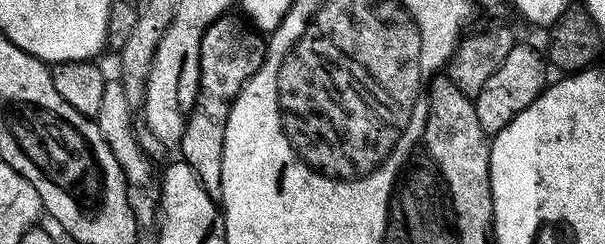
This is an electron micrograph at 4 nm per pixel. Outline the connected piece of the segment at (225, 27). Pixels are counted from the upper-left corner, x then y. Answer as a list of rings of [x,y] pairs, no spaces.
[[[232,18],[215,19],[206,33],[202,33],[200,84],[178,144],[178,151],[184,154],[181,155],[183,162],[188,163],[190,169],[198,173],[201,181],[212,189],[219,188],[220,185],[224,134],[232,103],[240,96],[249,77],[262,65],[266,50],[266,39],[260,31],[249,26],[243,18]]]

